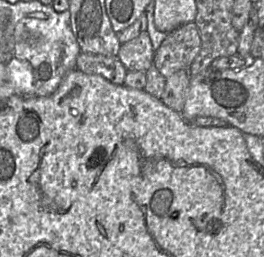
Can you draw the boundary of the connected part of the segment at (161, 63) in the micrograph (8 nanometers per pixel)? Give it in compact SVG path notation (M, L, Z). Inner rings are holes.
M194 22L185 23L167 33L160 46L154 51L153 65L165 77L186 69L197 56L201 38Z

